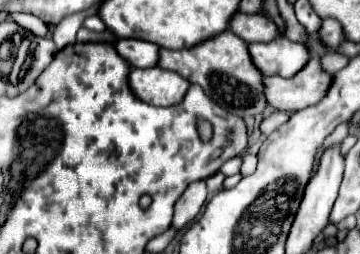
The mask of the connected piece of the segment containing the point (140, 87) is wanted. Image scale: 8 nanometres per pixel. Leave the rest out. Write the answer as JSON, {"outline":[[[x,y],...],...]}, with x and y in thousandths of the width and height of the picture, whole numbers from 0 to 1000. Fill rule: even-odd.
{"outline":[[[444,264],[367,272],[356,295],[356,335],[389,398],[433,421],[494,413],[528,343],[517,311]]]}

